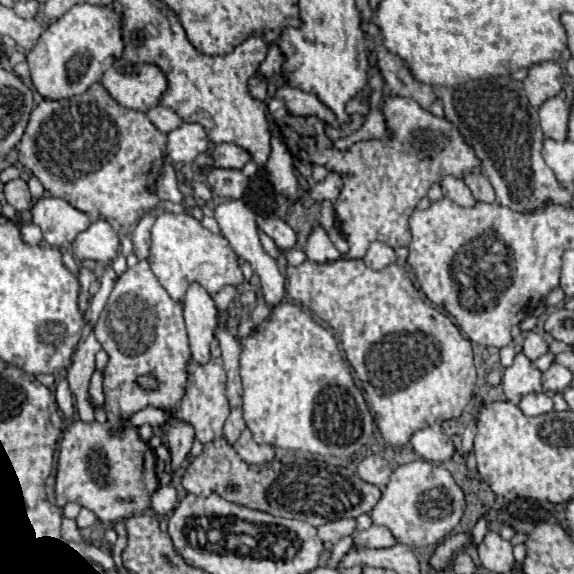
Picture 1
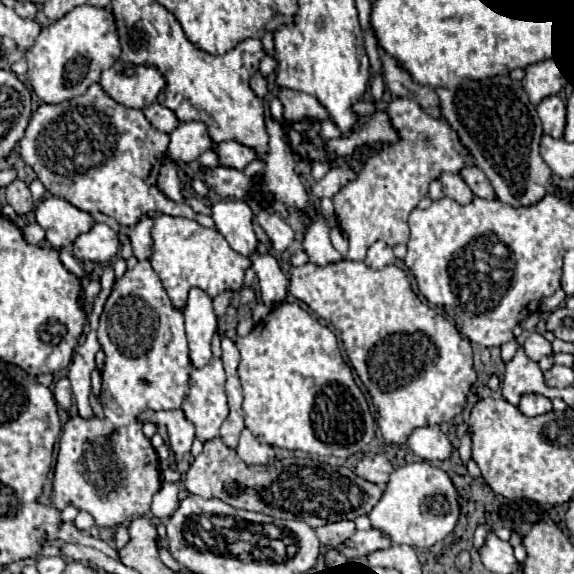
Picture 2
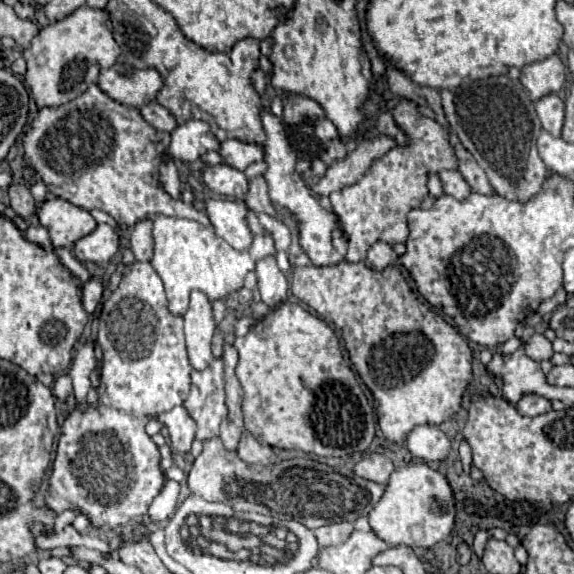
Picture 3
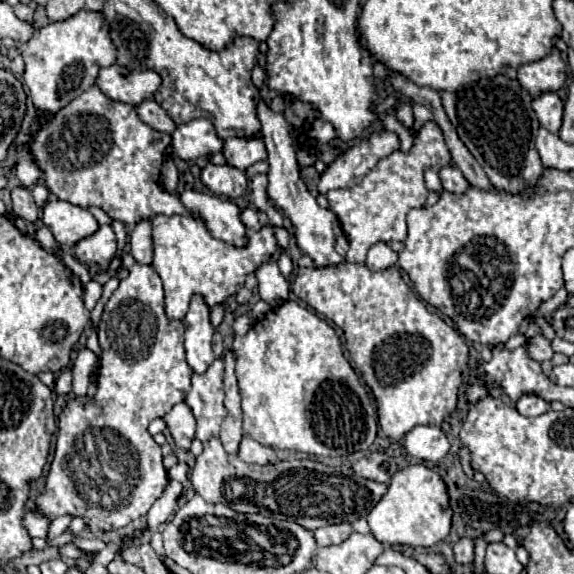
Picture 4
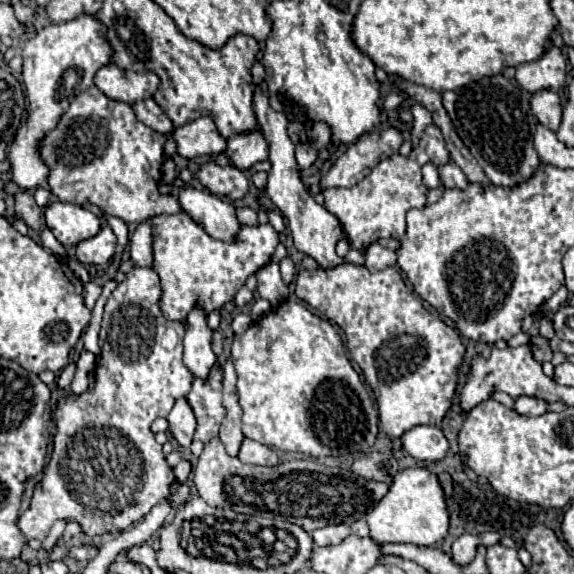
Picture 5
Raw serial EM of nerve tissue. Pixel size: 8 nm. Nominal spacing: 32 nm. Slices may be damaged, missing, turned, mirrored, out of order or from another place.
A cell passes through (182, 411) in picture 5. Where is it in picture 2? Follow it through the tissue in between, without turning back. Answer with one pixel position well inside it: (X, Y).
(182, 433)

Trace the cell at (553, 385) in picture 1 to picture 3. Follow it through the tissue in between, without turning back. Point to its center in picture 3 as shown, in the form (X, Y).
(564, 375)

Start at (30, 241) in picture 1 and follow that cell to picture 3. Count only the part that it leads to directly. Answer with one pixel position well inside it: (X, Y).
(39, 235)

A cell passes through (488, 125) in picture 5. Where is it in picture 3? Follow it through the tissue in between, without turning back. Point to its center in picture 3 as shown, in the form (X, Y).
(497, 121)

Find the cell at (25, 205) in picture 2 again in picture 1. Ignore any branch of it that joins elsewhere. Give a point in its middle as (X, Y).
(17, 193)

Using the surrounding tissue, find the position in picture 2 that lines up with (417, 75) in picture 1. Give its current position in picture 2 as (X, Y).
(417, 75)

